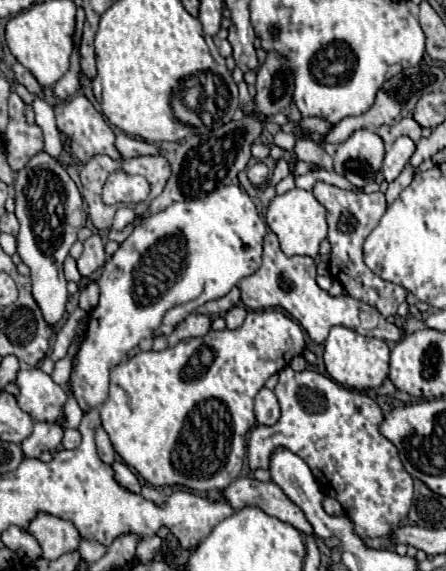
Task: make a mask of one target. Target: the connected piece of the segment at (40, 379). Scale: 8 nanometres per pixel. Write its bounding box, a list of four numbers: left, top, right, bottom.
[16,370,68,424]

